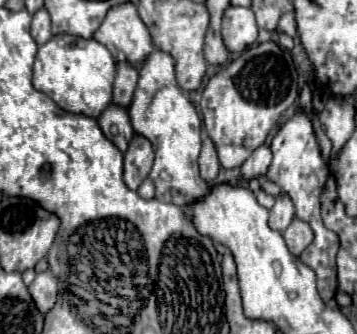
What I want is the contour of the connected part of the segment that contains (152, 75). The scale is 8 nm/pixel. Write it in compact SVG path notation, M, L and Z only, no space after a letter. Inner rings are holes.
M153 50L139 66L139 82L129 106L133 130L145 136L155 148L155 162L149 180L155 184L155 198L167 204L187 206L203 198L209 190L207 182L199 176L199 150L201 150L201 118L195 106L185 98L175 82L175 64L163 50Z

